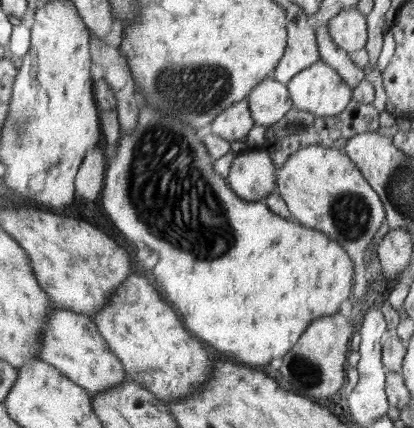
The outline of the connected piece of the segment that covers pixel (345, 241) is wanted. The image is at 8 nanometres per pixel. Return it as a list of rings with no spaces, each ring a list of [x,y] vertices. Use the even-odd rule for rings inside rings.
[[[309,145],[290,154],[284,165],[276,171],[275,176],[277,177],[276,192],[286,202],[291,217],[306,227],[324,232],[331,240],[339,243],[352,258],[356,271],[364,273],[365,251],[384,223],[386,212],[379,195],[372,189],[348,154],[343,150],[328,148],[324,145]]]

